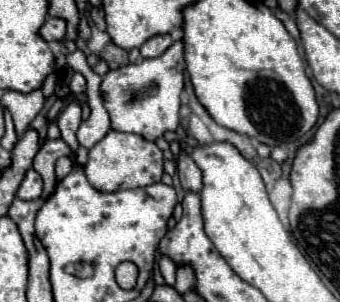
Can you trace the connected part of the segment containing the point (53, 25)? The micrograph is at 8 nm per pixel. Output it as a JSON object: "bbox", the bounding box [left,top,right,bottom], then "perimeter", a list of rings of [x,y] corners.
{"bbox":[40,18,66,42],"perimeter":[[[46,18],[44,26],[40,28],[40,36],[42,36],[46,42],[60,40],[64,34],[66,34],[66,24],[64,24],[64,20],[60,20],[60,18]]]}

